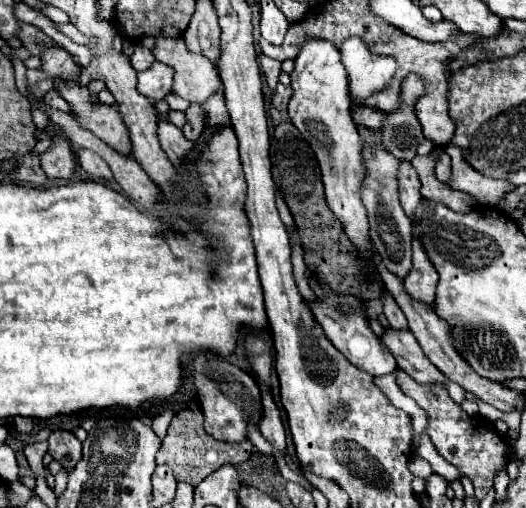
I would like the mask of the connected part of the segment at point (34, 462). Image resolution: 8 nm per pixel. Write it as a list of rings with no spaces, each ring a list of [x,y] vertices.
[[[42,440],[42,442],[34,442],[34,444],[30,444],[30,446],[24,448],[24,454],[26,454],[26,458],[28,458],[28,464],[30,464],[33,473],[37,477],[43,477],[45,479],[47,473],[46,467],[42,464],[42,456],[46,454],[46,450],[48,450],[46,440]]]

